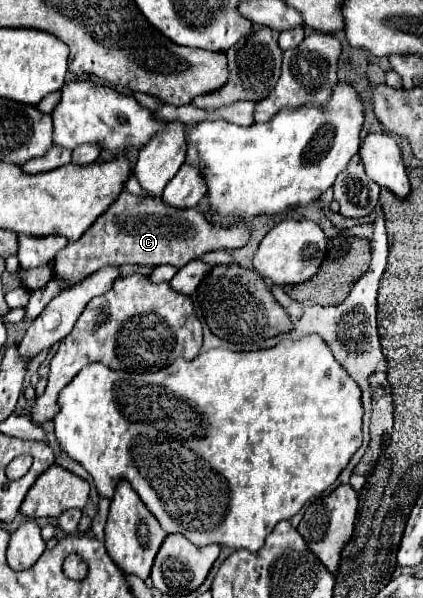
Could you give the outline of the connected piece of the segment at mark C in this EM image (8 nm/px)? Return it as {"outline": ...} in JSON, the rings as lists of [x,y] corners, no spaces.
{"outline":[[[121,193],[119,199],[107,209],[77,241],[69,241],[63,251],[55,257],[55,275],[71,283],[79,283],[89,273],[105,265],[173,265],[183,267],[189,261],[215,249],[237,249],[249,239],[249,225],[237,223],[233,227],[213,227],[205,221],[203,213],[193,209],[175,209],[165,205],[161,199],[137,197]]]}

